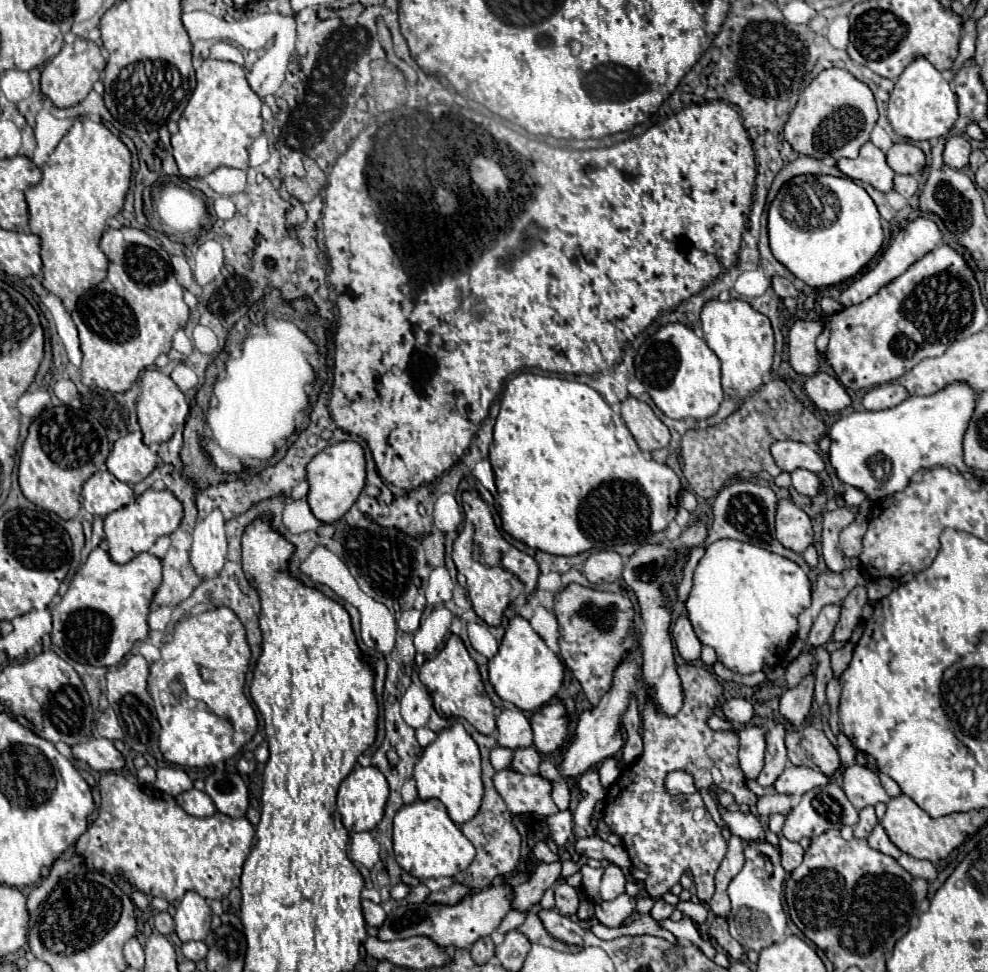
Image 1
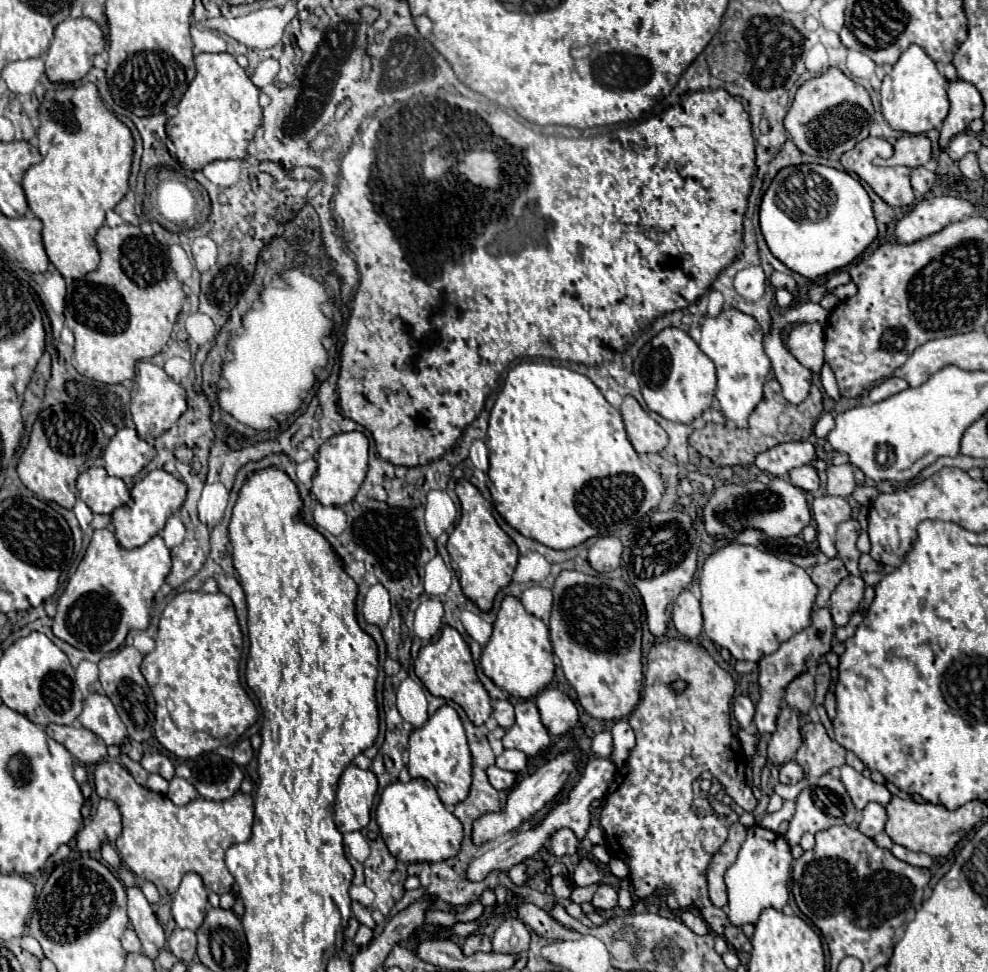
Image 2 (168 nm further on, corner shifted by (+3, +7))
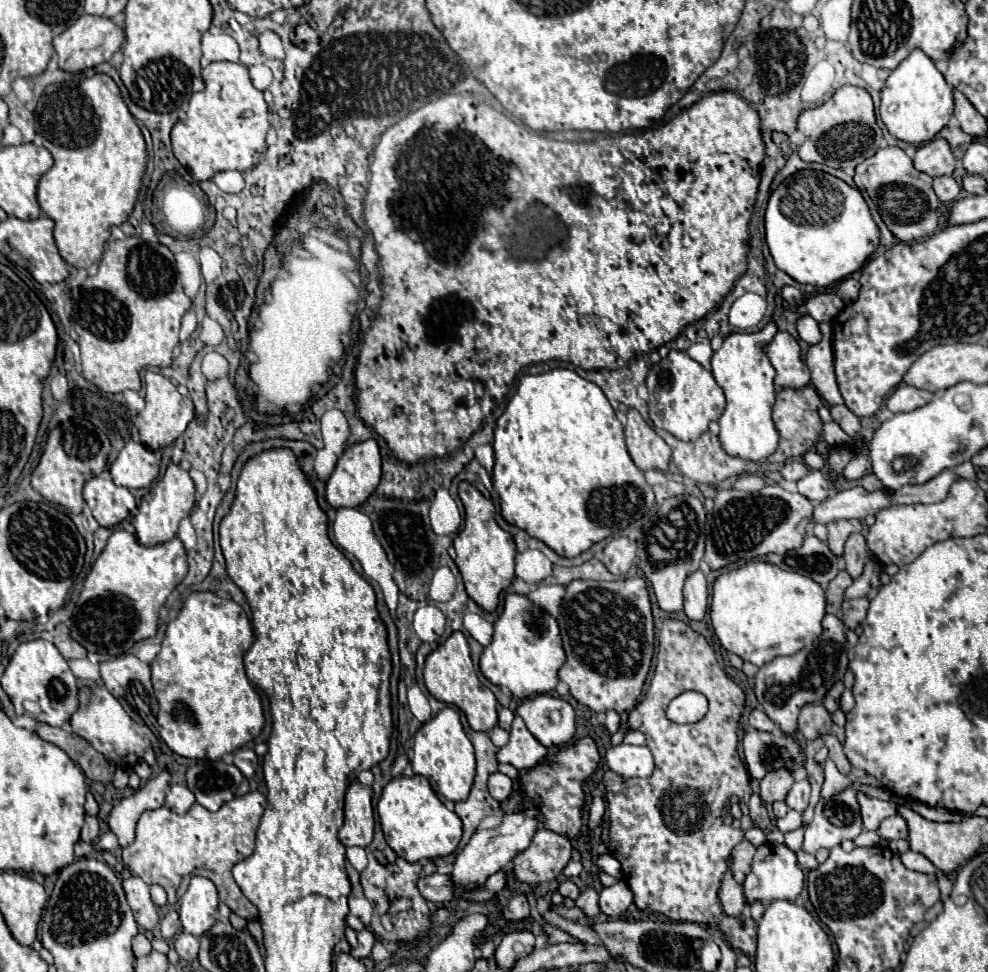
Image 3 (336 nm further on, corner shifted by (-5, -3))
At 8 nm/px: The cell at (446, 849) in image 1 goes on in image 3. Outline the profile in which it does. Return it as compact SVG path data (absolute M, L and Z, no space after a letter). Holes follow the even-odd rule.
M422 775L412 777L394 777L382 789L382 795L376 805L380 825L386 837L386 843L406 861L420 859L436 859L450 855L462 837L462 821L454 811L448 811L444 803L438 799L428 779Z

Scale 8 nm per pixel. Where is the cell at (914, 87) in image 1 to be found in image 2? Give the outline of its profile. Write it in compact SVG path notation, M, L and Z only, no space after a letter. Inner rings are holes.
M910 45L882 81L882 89L880 89L882 115L886 117L892 129L910 135L938 129L950 111L946 85L948 85L946 77L938 71L936 63L924 53L924 49L920 49L918 45Z

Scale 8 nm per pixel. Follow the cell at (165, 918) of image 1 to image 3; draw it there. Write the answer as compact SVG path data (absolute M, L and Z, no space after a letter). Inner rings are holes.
M172 909L172 911L168 911L166 915L164 915L164 919L160 921L160 933L162 933L162 937L174 937L178 931L182 929L182 925L180 925L180 917L178 917L178 913Z

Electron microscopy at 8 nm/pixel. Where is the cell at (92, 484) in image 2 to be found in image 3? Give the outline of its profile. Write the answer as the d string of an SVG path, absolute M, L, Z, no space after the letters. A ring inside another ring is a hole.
M108 470L92 477L84 485L84 499L92 509L94 519L106 529L118 525L136 509L136 501L132 493L126 487L114 485Z

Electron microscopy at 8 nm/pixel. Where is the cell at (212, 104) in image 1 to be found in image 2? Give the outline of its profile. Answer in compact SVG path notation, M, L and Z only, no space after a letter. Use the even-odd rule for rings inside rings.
M200 53L194 61L196 77L178 103L178 113L166 121L166 147L170 155L190 171L198 171L216 159L242 161L256 127L262 123L262 107L258 103L260 89L230 53Z

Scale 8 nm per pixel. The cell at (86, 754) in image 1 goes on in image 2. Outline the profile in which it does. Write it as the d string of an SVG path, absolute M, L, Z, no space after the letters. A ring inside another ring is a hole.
M48 725L46 733L64 745L80 763L84 765L96 765L102 759L106 759L106 743L94 735L92 731L84 727L74 727L74 725Z

